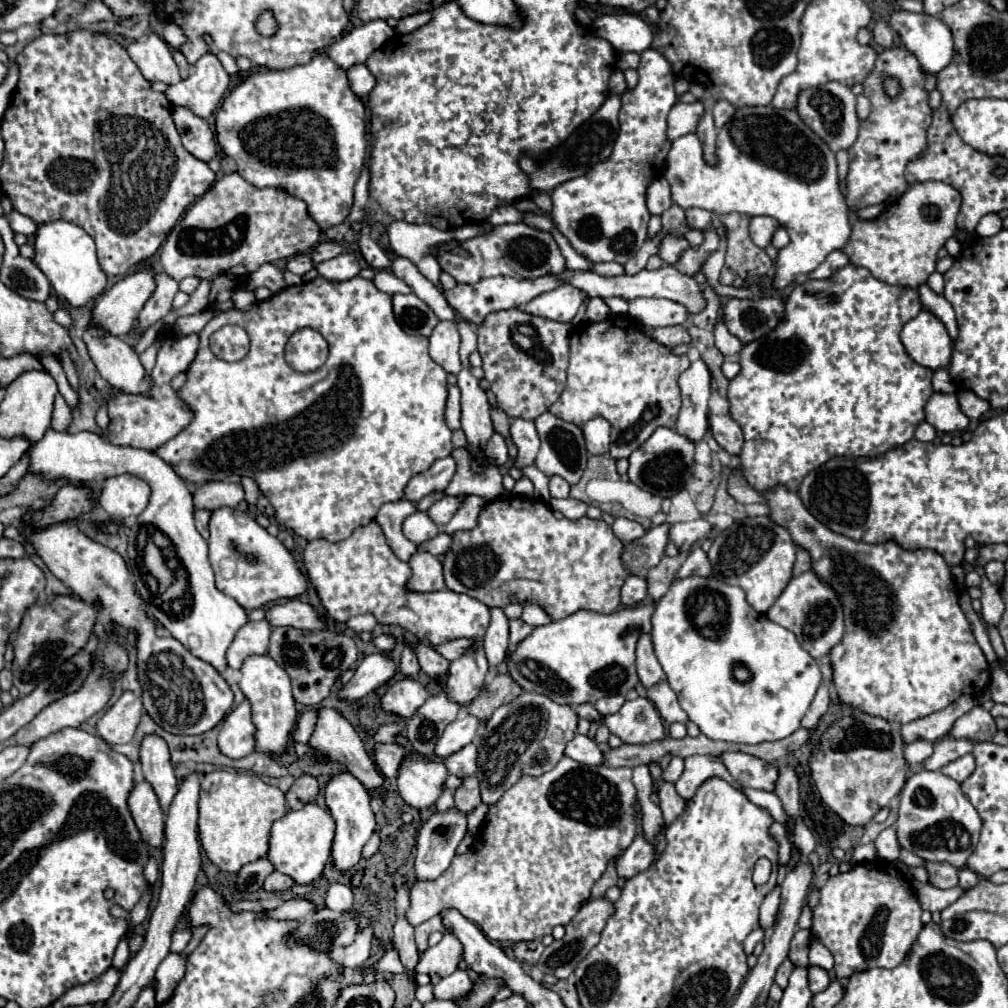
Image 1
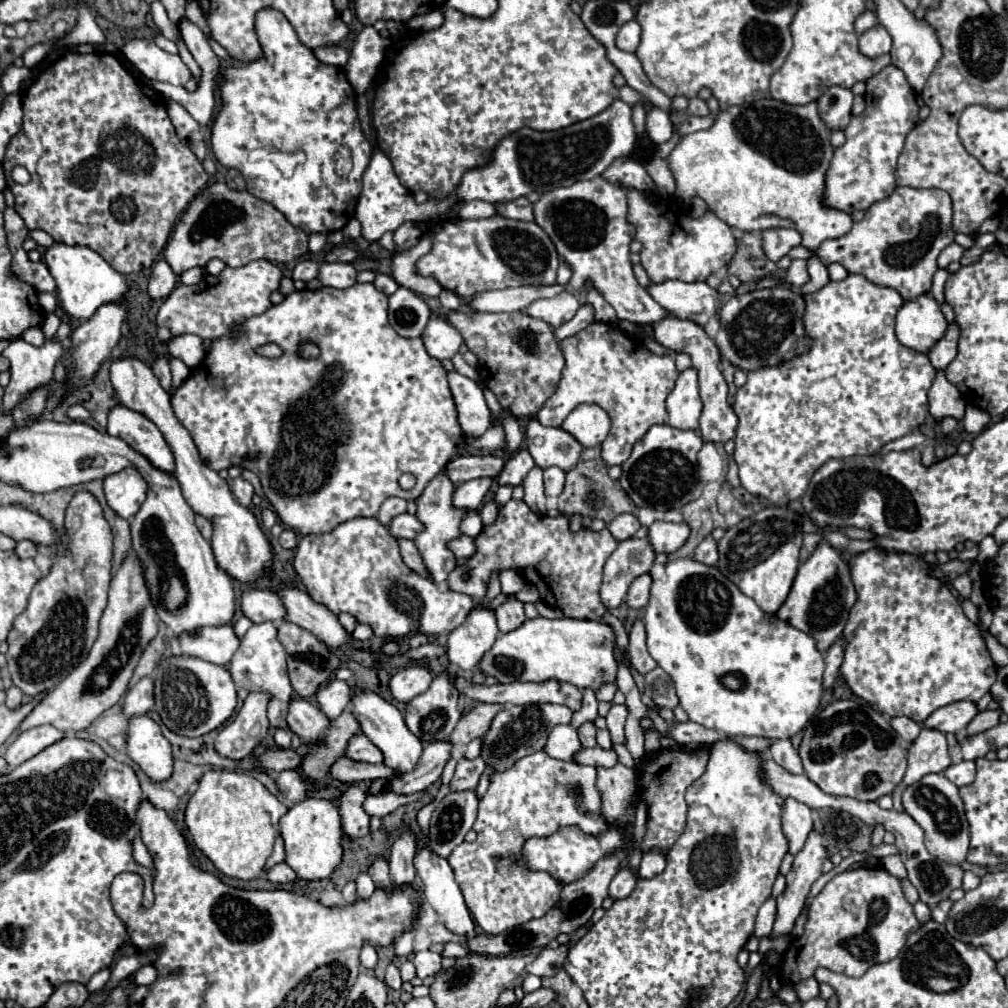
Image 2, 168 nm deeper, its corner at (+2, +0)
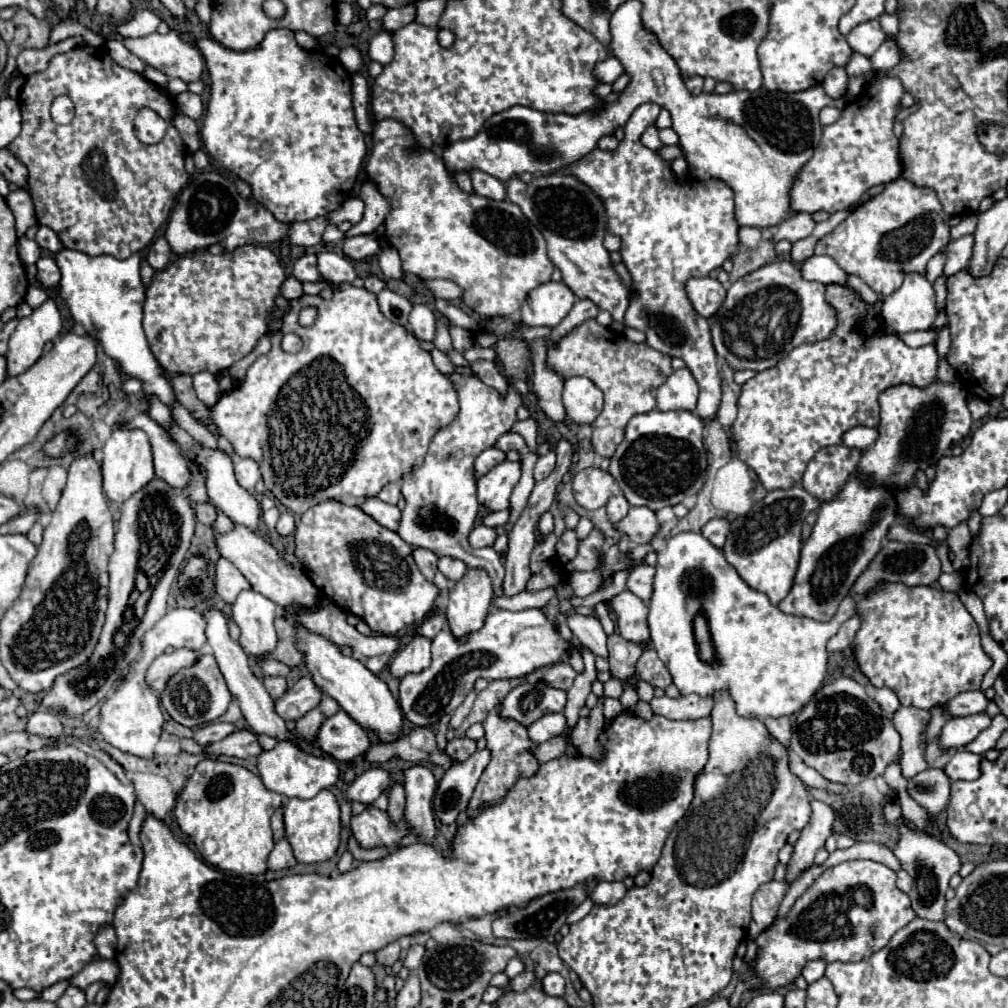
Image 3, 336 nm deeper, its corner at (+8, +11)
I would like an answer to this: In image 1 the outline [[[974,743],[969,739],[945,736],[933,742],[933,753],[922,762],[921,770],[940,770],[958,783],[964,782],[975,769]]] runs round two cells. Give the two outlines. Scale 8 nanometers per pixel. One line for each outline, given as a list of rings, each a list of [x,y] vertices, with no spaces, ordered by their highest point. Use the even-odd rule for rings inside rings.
[[[945,736],[933,742],[933,753],[925,758],[920,769],[938,771],[959,757],[972,754],[972,749],[974,749],[974,743],[969,739],[954,739],[952,736]]]
[[[967,754],[959,757],[956,761],[952,761],[952,763],[948,763],[943,769],[939,770],[944,773],[944,775],[947,775],[947,777],[951,777],[954,781],[961,784],[972,774],[974,769],[975,759],[972,754]]]

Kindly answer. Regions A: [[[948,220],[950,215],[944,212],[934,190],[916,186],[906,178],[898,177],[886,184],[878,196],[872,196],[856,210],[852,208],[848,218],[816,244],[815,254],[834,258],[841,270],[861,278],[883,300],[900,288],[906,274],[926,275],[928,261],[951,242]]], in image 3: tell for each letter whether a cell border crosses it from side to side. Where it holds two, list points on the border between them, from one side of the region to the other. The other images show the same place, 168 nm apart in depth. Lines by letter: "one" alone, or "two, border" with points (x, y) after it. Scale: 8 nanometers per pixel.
A: one

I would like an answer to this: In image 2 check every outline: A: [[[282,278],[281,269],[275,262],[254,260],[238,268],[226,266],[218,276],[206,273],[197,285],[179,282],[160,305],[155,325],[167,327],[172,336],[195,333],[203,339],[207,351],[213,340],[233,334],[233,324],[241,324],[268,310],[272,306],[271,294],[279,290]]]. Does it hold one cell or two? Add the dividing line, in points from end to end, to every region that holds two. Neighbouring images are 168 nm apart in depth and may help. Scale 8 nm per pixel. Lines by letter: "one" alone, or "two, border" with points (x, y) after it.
A: one

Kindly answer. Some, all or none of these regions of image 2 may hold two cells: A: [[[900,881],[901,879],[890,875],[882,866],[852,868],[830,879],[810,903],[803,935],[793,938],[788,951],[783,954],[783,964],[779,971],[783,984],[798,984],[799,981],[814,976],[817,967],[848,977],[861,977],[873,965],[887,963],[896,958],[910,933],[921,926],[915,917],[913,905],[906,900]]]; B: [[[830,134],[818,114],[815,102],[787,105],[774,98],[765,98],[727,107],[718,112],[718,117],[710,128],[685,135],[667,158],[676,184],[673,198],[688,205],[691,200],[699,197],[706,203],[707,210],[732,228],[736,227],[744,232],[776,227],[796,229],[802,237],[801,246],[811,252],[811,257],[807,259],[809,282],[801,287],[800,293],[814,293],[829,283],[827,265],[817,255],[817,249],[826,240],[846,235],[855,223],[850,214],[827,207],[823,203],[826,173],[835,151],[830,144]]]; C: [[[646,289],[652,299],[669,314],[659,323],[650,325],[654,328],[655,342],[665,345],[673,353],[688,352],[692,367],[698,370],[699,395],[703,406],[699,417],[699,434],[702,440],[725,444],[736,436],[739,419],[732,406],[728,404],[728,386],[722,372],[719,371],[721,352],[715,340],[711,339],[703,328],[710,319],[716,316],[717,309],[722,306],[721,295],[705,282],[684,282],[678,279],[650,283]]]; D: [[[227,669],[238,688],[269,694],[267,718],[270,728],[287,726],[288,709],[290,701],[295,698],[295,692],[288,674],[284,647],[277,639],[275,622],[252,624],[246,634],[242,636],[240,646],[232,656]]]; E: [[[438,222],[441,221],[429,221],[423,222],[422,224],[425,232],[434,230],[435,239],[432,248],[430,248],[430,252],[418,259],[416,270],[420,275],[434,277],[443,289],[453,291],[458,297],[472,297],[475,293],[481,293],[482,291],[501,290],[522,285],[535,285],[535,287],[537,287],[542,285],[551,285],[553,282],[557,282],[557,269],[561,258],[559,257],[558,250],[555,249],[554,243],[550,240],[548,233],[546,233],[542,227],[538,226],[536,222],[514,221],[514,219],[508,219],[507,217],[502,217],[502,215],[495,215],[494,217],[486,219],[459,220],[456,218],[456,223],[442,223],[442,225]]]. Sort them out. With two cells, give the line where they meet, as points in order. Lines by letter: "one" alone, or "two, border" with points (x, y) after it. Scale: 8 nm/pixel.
A: one
B: one
C: two, border (669, 314), (692, 320), (702, 326)
D: one
E: one

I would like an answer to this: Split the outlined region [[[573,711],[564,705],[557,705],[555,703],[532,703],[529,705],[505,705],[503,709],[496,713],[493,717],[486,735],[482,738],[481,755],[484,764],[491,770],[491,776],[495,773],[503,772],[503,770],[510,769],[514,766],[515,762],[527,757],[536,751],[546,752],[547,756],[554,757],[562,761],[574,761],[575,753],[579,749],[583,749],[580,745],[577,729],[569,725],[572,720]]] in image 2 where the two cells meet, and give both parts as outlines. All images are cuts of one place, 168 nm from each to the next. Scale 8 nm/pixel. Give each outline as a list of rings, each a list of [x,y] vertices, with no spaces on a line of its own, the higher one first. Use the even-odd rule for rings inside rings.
[[[532,703],[529,705],[505,705],[503,709],[496,713],[493,717],[486,735],[482,738],[481,755],[484,764],[491,770],[491,776],[495,773],[503,772],[503,770],[510,769],[514,766],[515,762],[527,757],[531,753],[544,750],[547,738],[550,736],[552,728],[555,725],[570,724],[572,720],[573,711],[564,705],[557,705],[555,703]]]
[[[569,724],[555,725],[544,747],[547,756],[562,761],[574,761],[575,753],[583,749],[576,730]]]

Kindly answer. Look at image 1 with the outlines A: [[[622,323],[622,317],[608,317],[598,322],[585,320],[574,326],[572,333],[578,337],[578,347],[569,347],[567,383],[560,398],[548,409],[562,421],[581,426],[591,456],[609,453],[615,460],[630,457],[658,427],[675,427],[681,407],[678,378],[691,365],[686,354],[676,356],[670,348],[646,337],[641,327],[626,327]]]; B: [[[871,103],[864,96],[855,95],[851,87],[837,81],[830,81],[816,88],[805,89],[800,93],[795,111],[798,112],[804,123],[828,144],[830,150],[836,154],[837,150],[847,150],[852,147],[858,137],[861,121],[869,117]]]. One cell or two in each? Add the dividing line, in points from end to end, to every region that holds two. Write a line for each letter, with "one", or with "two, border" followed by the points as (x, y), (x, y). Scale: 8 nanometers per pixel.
A: two, border (581, 426), (590, 418), (601, 416), (610, 426), (609, 452)
B: two, border (857, 95), (855, 108), (857, 118), (860, 121)

